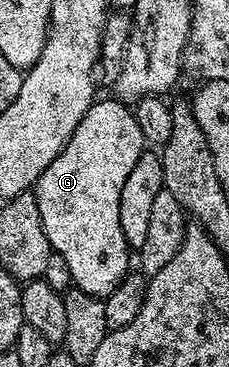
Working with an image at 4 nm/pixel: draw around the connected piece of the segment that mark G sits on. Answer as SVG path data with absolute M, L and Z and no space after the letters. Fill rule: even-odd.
M99 99L92 103L89 111L85 111L81 123L77 123L77 131L73 131L69 143L65 143L57 159L53 159L49 167L45 167L45 171L35 180L33 186L45 235L54 253L65 258L74 288L101 298L106 298L107 294L113 292L129 272L129 250L125 231L121 231L119 210L121 187L125 187L125 179L129 171L133 171L133 163L137 163L137 159L145 151L141 127L137 127L132 106L118 99L110 100Z

